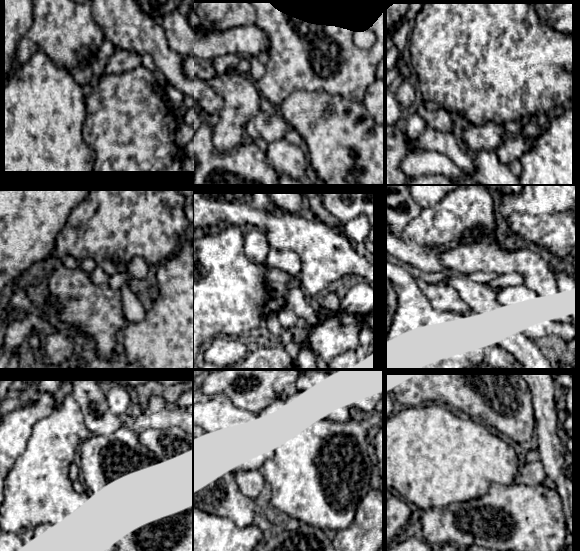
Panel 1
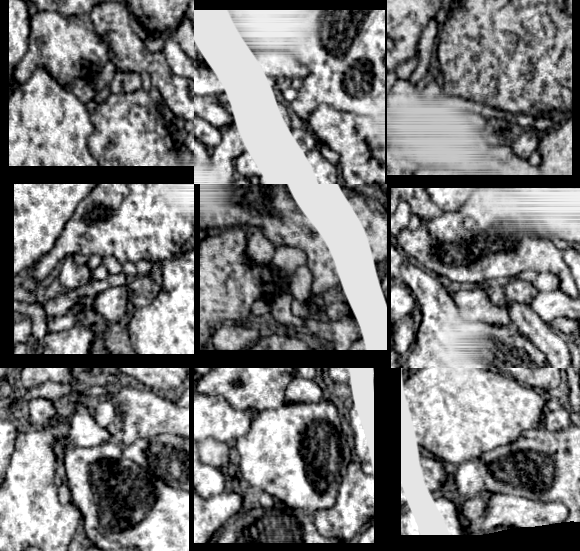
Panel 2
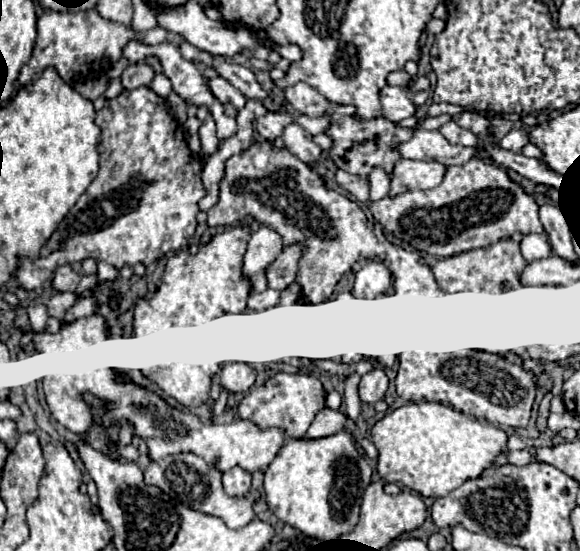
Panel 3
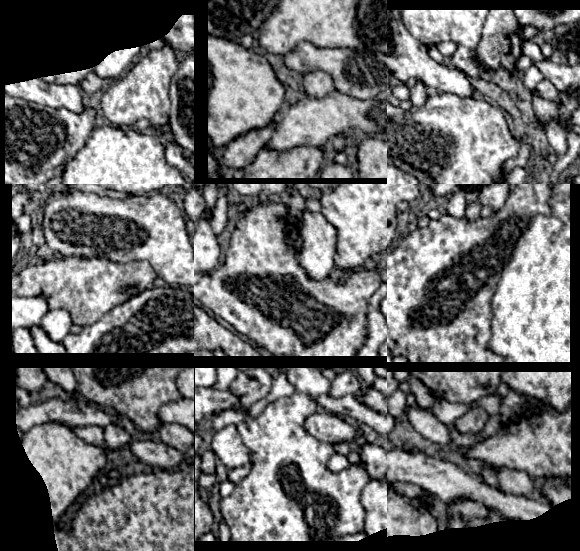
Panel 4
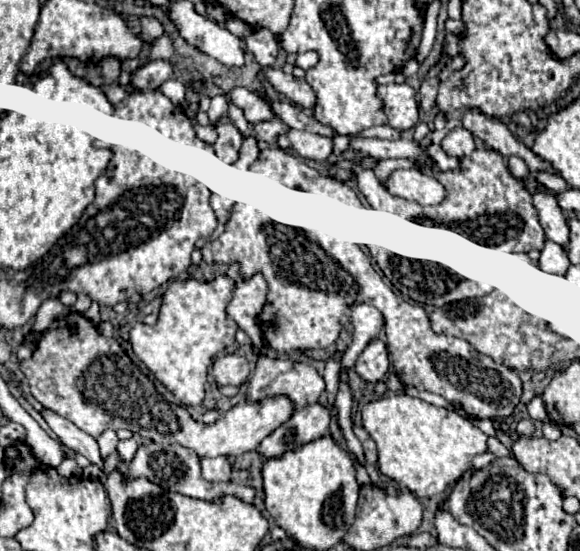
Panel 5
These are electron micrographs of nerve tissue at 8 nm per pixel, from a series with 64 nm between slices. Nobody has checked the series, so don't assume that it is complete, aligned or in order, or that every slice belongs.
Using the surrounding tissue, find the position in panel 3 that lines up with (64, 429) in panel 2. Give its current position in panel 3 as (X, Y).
(91, 441)

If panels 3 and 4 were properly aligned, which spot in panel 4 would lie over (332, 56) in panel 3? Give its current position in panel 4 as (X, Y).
(303, 476)

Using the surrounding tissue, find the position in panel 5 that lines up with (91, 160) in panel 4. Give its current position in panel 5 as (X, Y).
(446, 469)

